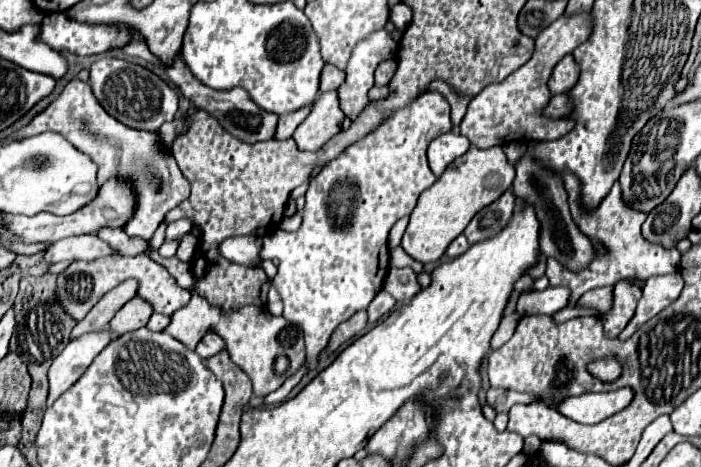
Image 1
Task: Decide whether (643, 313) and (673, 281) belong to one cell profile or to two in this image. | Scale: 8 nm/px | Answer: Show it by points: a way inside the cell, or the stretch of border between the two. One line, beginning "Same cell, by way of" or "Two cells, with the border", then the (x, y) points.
Same cell, by way of (656, 295)

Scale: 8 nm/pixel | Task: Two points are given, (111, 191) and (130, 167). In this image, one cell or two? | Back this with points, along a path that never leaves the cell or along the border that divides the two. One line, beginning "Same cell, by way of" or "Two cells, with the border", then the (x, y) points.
Two cells, with the border (100, 186), (103, 186), (103, 183), (117, 176), (118, 178), (128, 179), (134, 187), (137, 194), (137, 206), (134, 215), (125, 225), (125, 228)

